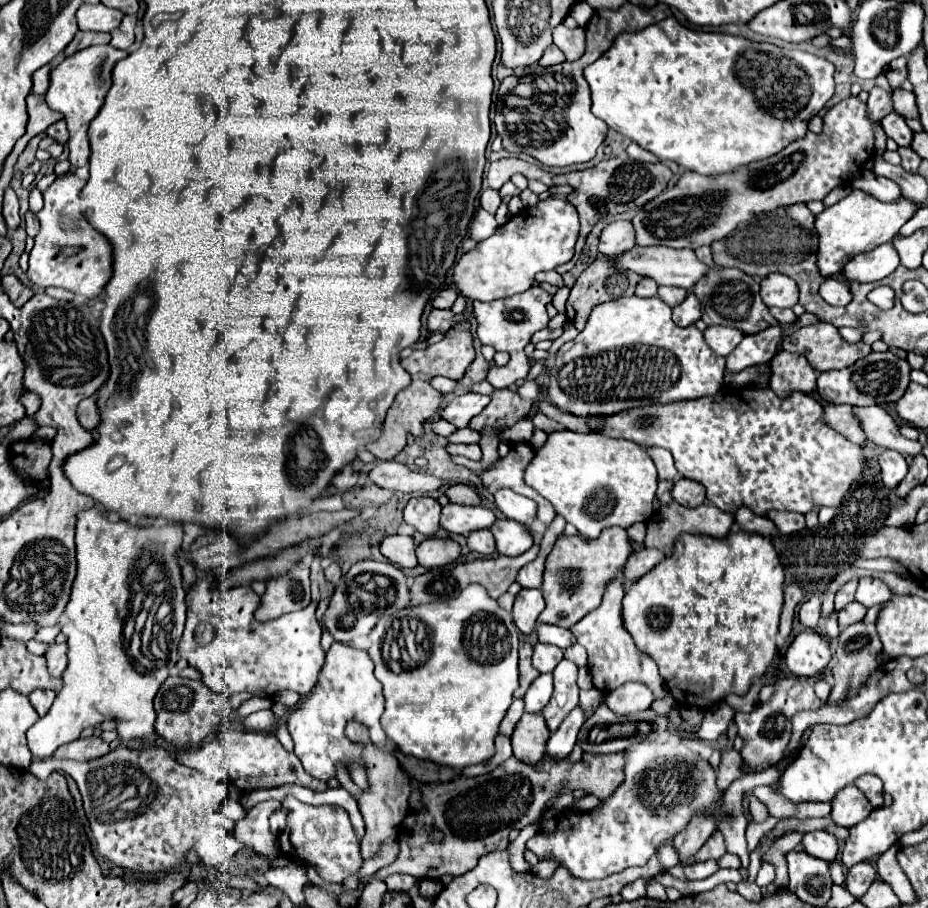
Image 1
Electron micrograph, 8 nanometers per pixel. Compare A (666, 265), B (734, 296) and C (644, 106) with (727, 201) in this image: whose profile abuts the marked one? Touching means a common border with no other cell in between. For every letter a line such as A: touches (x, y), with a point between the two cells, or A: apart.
A: touches (665, 246)
B: touches (703, 245)
C: touches (747, 164)

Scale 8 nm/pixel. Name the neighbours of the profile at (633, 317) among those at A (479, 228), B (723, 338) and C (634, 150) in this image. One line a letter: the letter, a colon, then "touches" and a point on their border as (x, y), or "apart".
A: apart
B: touches (711, 348)
C: apart

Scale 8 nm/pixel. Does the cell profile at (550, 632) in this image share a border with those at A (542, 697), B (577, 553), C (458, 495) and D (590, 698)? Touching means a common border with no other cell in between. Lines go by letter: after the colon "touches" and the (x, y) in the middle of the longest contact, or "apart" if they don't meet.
A: apart
B: touches (554, 624)
C: apart
D: apart

